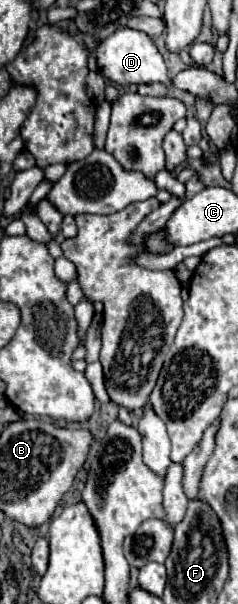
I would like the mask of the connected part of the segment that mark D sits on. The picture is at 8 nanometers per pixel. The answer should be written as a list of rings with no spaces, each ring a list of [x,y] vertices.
[[[118,28],[96,48],[96,60],[100,74],[116,84],[148,84],[148,82],[166,82],[168,70],[166,62],[146,32],[134,28]]]

